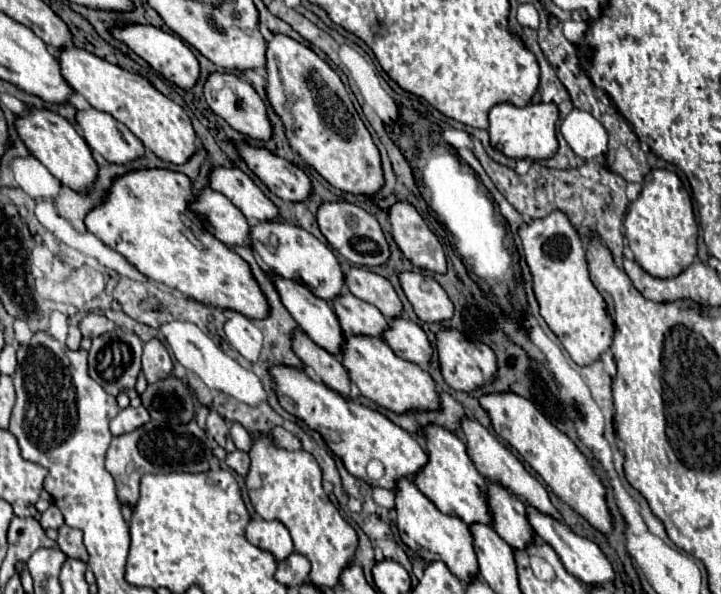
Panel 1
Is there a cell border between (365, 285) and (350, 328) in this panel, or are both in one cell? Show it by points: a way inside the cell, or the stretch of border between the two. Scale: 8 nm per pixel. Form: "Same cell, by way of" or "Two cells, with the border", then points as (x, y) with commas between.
Two cells, with the border (346, 289), (350, 290), (350, 293), (358, 297), (358, 299), (377, 307), (380, 313), (389, 320)

